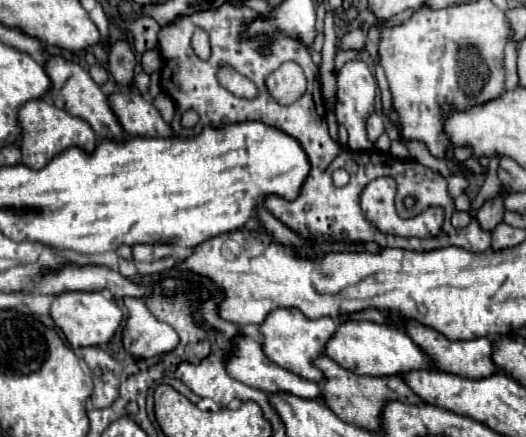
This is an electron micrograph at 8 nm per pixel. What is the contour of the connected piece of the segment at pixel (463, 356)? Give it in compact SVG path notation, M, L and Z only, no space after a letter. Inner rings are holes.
M406 321L404 331L412 337L412 341L416 345L420 345L432 357L436 367L444 373L454 373L454 375L460 375L460 377L466 377L466 379L484 379L484 377L490 377L490 375L498 373L498 367L492 361L494 343L488 337L476 337L476 339L470 339L470 341L450 341L442 333L430 329L430 327L424 327L416 321Z

